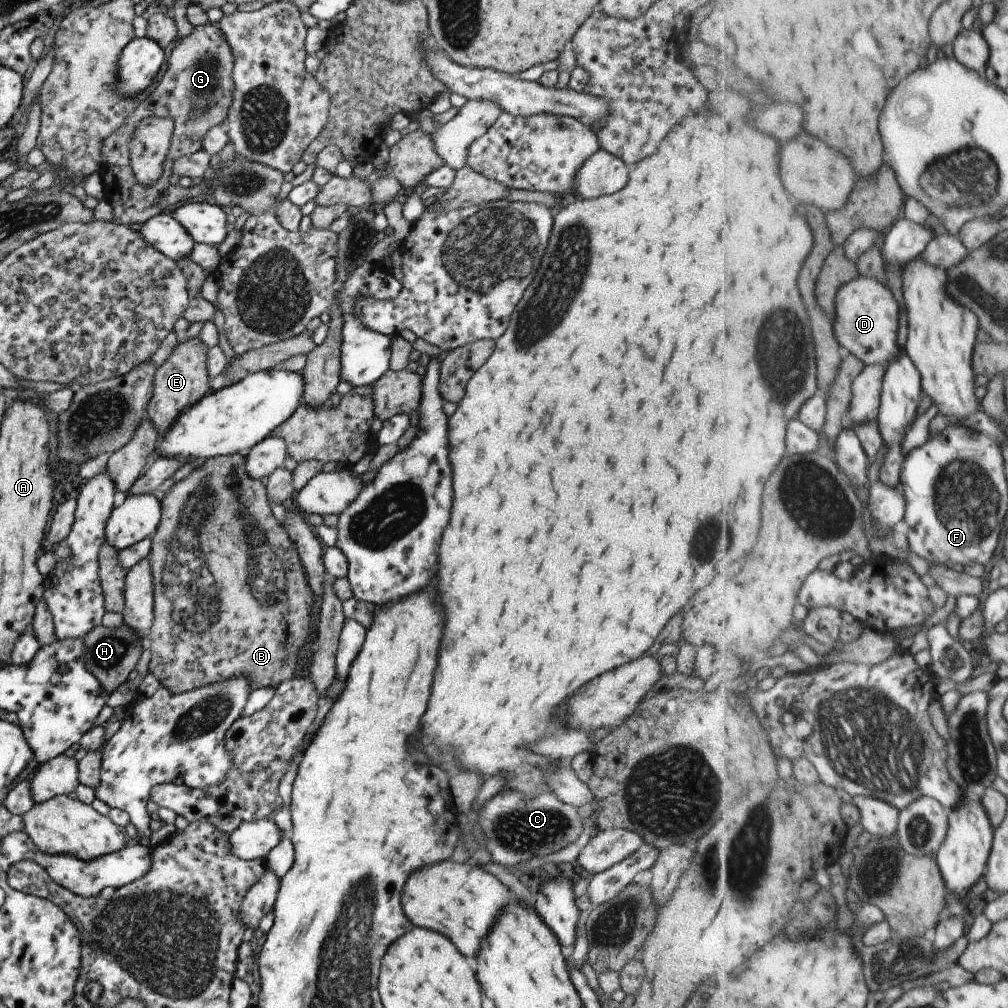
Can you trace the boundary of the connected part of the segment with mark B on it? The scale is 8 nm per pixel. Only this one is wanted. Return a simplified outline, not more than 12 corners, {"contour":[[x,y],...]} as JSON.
{"contour":[[243,452],[159,496],[148,672],[299,670],[312,594]]}

